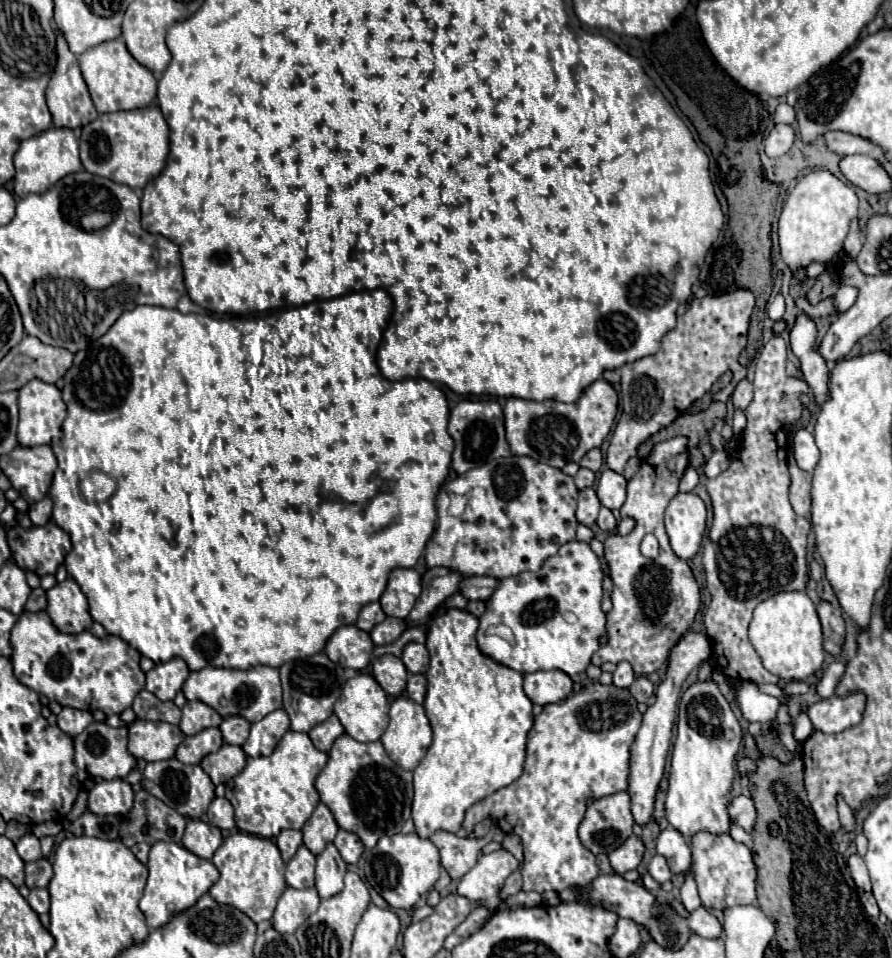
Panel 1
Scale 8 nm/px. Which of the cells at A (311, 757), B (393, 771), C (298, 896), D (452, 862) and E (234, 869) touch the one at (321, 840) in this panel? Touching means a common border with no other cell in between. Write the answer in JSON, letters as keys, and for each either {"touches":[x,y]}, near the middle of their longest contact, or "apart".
{"A":{"touches":[309,816]},"B":{"touches":[332,813]},"C":"apart","D":"apart","E":"apart"}

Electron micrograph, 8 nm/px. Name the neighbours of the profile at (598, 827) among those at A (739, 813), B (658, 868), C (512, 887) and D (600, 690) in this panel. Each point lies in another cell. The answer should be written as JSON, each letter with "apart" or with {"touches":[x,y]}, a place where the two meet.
{"A":"apart","B":"apart","C":"apart","D":{"touches":[580,839]}}

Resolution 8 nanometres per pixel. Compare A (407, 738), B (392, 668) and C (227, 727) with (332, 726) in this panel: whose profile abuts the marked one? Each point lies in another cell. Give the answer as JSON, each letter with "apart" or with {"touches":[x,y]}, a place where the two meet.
{"A":"apart","B":"apart","C":"apart"}

